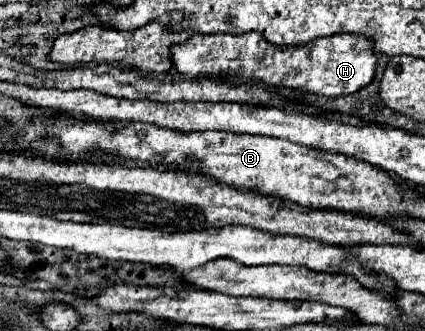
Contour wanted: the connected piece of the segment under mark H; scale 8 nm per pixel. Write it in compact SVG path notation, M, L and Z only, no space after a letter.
M256 31L242 35L202 35L194 33L182 45L174 45L172 49L174 67L186 77L214 75L226 77L232 81L264 81L270 87L288 87L312 91L324 97L350 95L358 89L366 87L374 75L378 57L370 45L370 39L358 35L332 35L316 39L314 43L296 45L296 47L276 47L264 41L264 37Z

